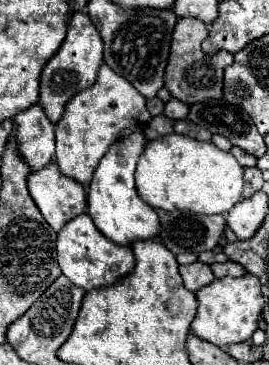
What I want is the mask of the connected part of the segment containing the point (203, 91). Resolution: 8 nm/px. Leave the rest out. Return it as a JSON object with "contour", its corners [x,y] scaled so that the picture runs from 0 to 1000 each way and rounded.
{"contour":[[[673,47],[651,68],[651,85],[643,85],[636,145],[628,145],[621,195],[613,195],[613,238],[628,244],[628,255],[651,271],[665,271],[695,288],[747,282],[770,271],[822,271],[822,260],[829,260],[829,189],[866,173],[866,151],[844,140],[814,140],[784,156],[770,156],[747,140],[747,118],[762,112],[770,96],[777,96],[777,79],[755,58],[695,52],[695,47]]]}

